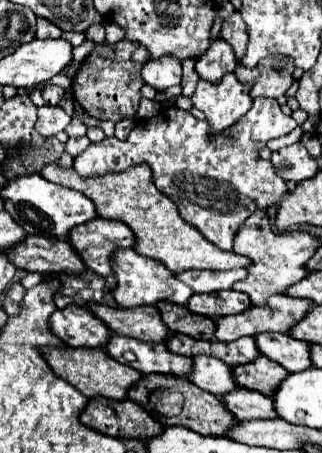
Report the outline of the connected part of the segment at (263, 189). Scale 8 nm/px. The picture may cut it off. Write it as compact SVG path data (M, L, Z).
M255 98L251 110L227 132L219 134L209 134L209 124L207 120L197 120L193 114L169 106L163 108L159 116L151 120L141 120L137 126L131 130L127 140L117 140L117 138L105 138L101 142L93 142L75 158L75 172L83 178L93 178L93 176L105 176L115 170L127 170L135 164L149 164L155 176L155 186L169 196L177 206L183 218L193 224L207 240L217 244L223 250L231 250L233 238L239 232L239 226L251 216L255 210L267 210L275 202L281 200L283 192L287 190L287 184L283 178L275 174L275 166L271 162L259 158L259 150L265 148L267 140L279 138L289 134L297 122L291 116L285 116L277 104L277 100L267 100L267 98Z

